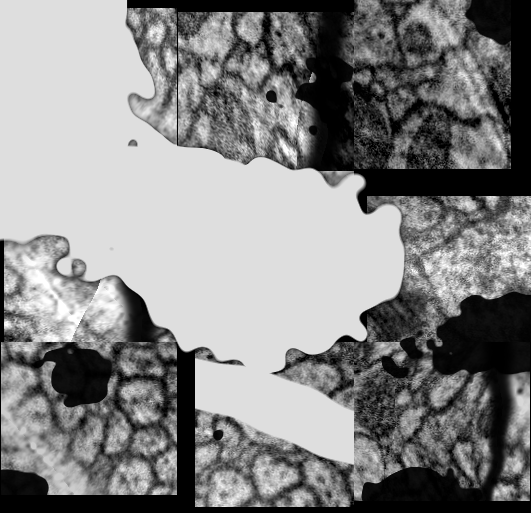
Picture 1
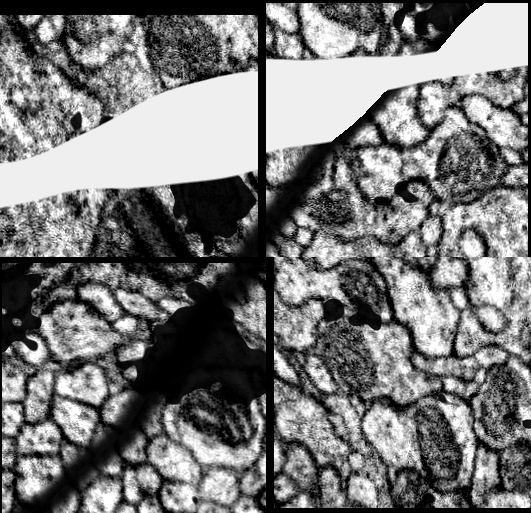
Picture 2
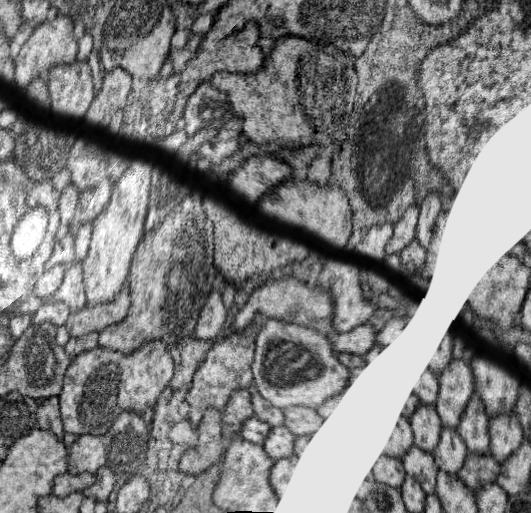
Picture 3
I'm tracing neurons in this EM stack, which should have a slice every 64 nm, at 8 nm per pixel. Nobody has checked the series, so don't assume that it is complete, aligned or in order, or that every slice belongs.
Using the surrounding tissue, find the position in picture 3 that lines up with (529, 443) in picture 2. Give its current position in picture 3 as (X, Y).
(9, 400)

